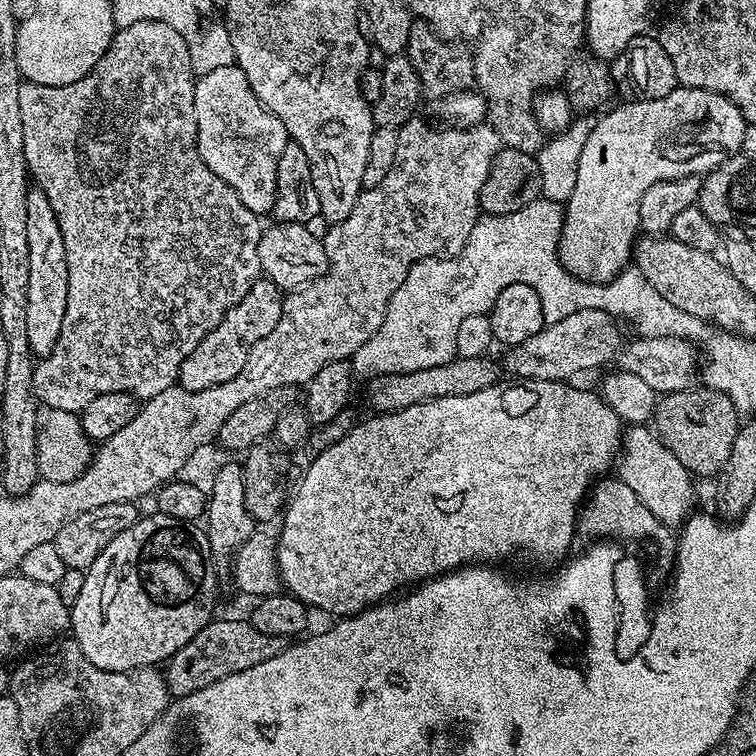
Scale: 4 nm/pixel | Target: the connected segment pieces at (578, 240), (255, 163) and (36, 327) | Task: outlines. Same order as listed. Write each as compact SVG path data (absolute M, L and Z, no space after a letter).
M678 86L670 94L666 94L666 98L654 98L653 100L632 98L629 104L620 104L617 108L611 108L607 109L609 112L600 121L597 119L592 125L586 144L582 146L581 157L578 158L577 181L574 182L573 193L570 194L567 203L563 205L564 225L560 235L560 261L569 274L578 277L579 280L589 280L592 283L607 283L609 280L613 280L619 272L629 267L630 261L634 256L638 233L641 231L638 206L642 206L642 194L646 194L646 190L650 186L654 186L654 182L686 178L687 176L703 177L705 174L714 171L719 164L726 162L740 152L742 134L746 127L744 115L740 113L738 106L734 106L734 102L730 102L730 98L726 98L717 92L702 90L701 88Z
M237 64L210 70L195 81L194 118L198 122L198 154L226 186L238 194L242 206L255 216L267 217L276 201L278 158L290 143L286 126L274 113L266 110L250 90L246 74Z
M35 186L29 187L26 198L26 235L30 246L30 290L26 294L26 339L30 342L33 357L49 356L58 346L58 334L62 334L62 318L66 318L68 297L68 263L66 246L62 238L62 226L58 226L58 214L50 207L50 198Z

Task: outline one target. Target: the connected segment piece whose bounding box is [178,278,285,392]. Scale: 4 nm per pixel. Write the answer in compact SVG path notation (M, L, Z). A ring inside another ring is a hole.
M267 278L256 280L254 286L250 286L246 298L235 304L224 315L222 322L218 322L218 326L214 326L214 330L210 330L210 334L206 334L202 342L198 342L194 354L190 354L186 362L182 362L179 387L197 392L210 390L210 386L222 386L222 382L230 382L230 378L234 378L240 373L242 366L246 366L250 350L254 350L254 346L262 342L262 338L266 338L266 334L270 334L274 326L278 326L278 318L282 318L284 309L284 298L285 293L274 281Z

